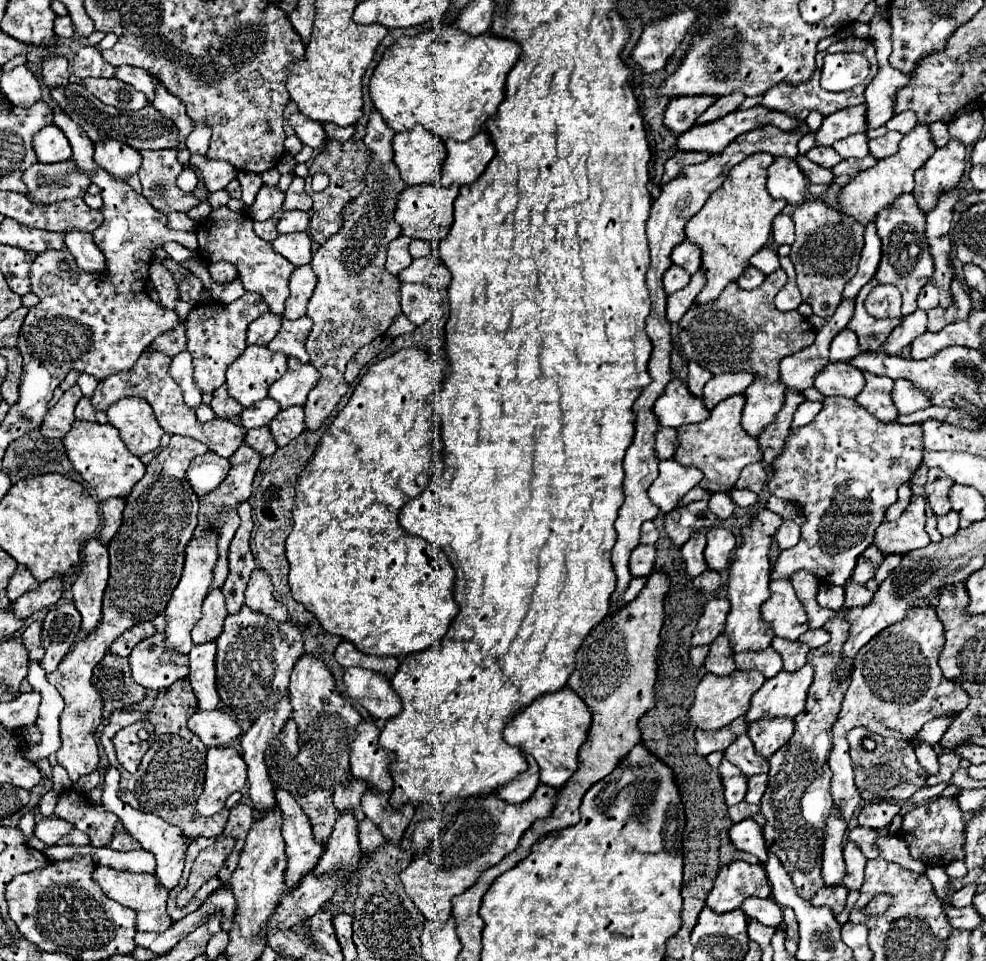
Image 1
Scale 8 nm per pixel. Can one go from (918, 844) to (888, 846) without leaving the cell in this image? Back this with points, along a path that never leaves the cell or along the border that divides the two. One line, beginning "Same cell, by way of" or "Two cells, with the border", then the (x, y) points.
Two cells, with the border (899, 834), (903, 836), (903, 841), (907, 843), (911, 855), (915, 859), (923, 861), (926, 866)

